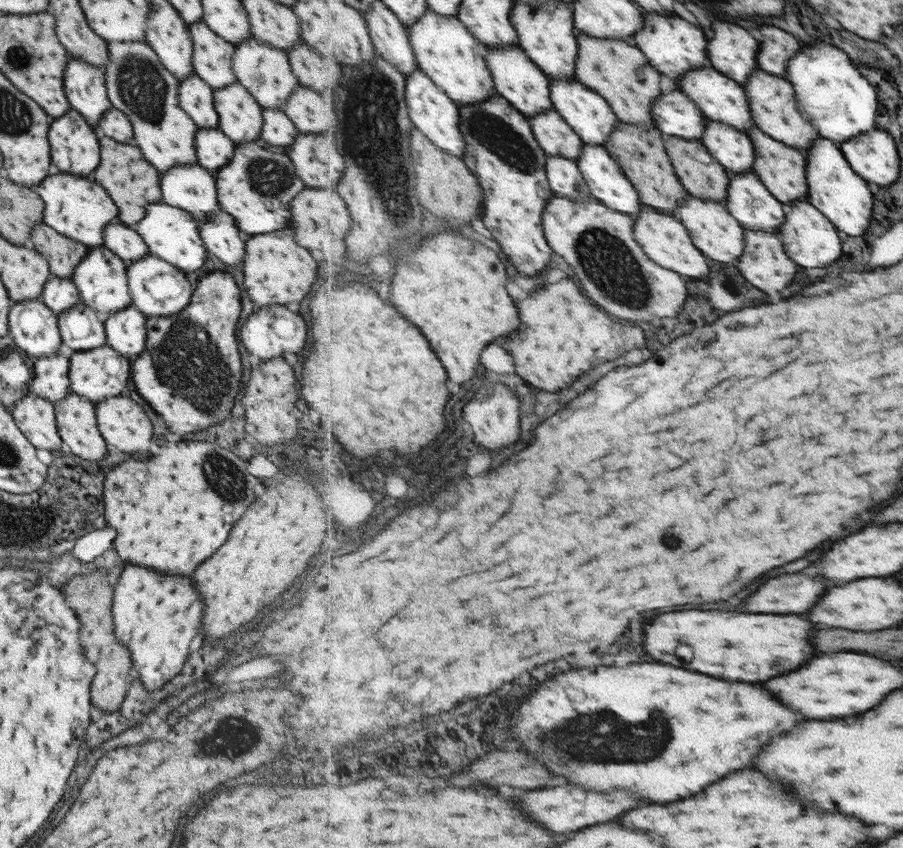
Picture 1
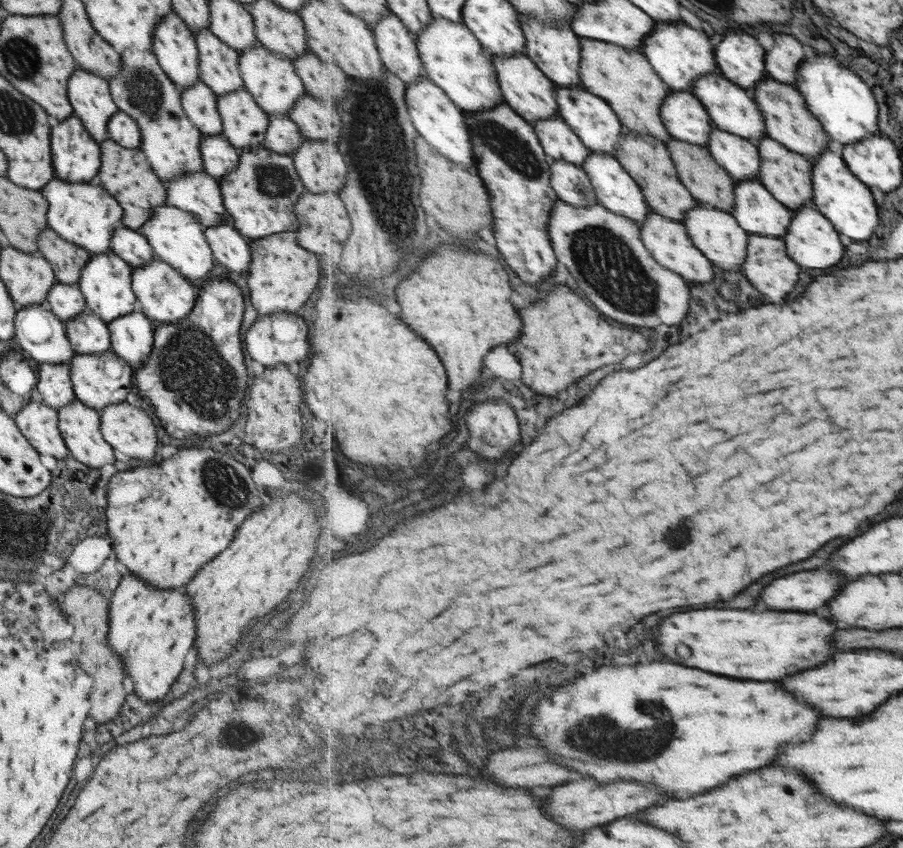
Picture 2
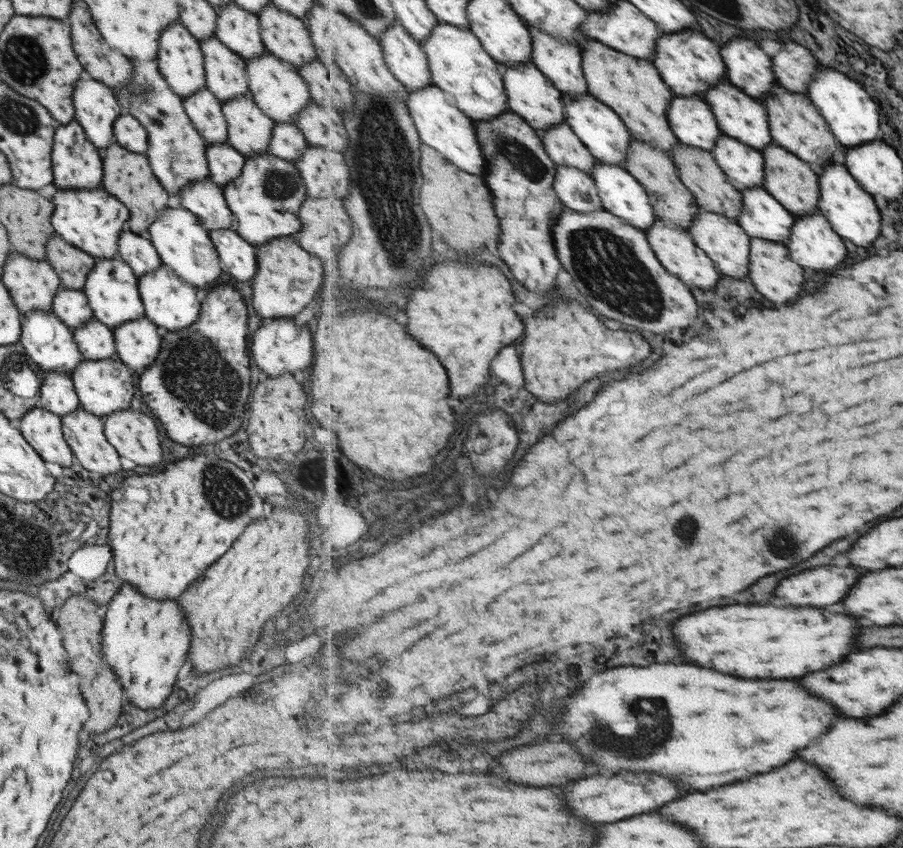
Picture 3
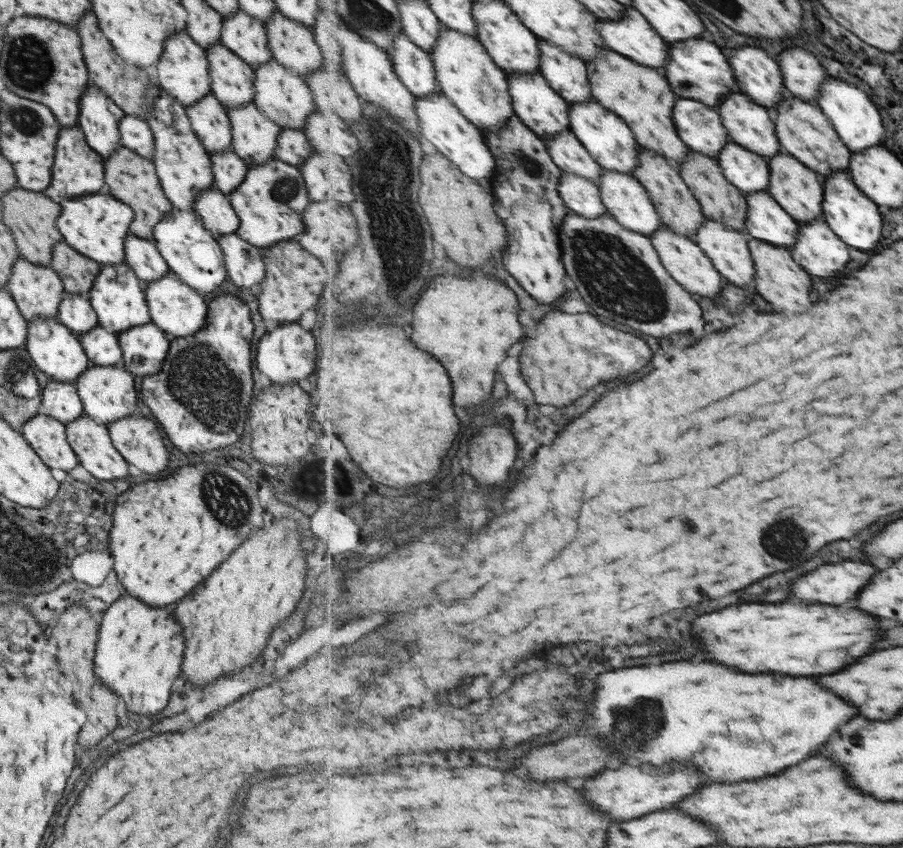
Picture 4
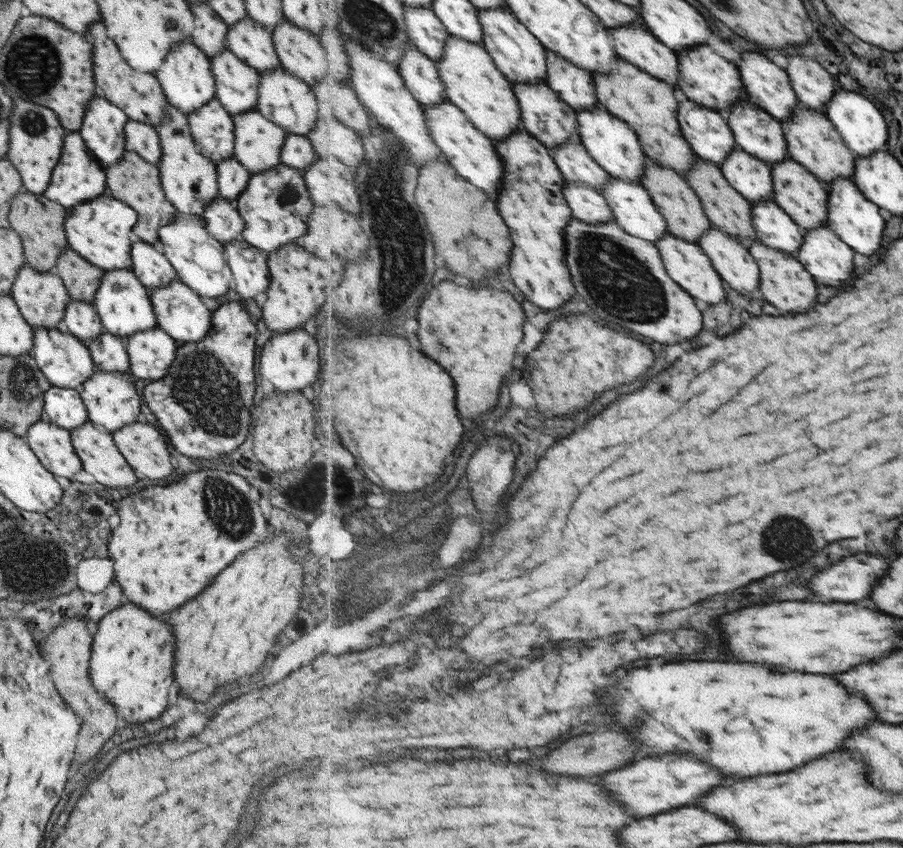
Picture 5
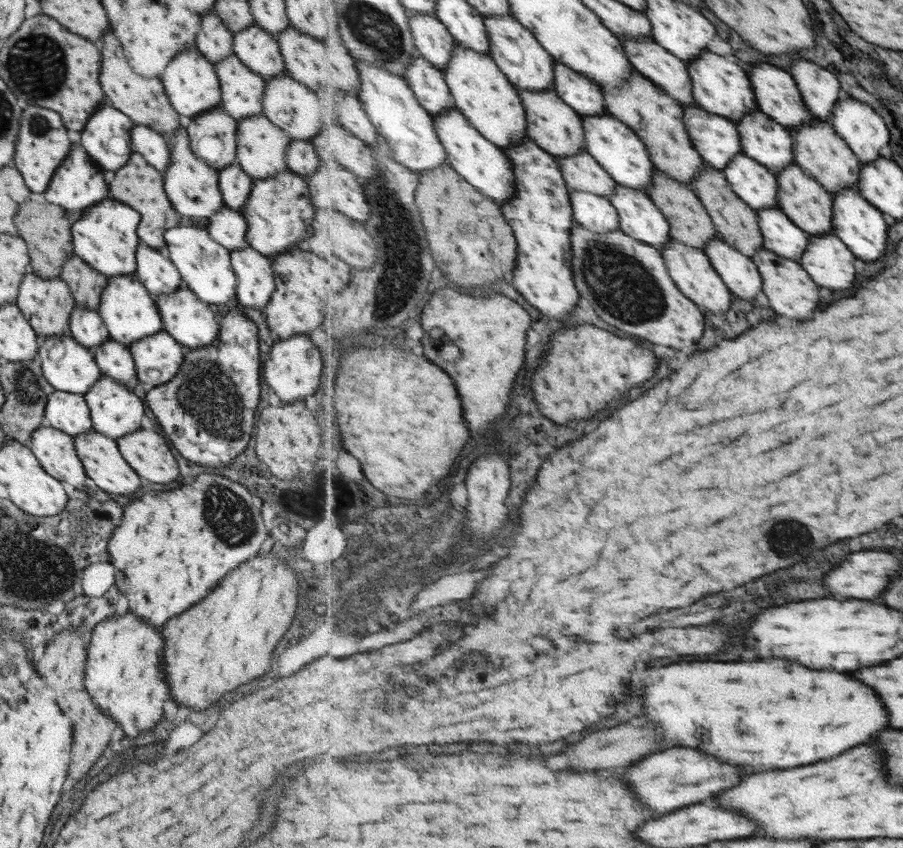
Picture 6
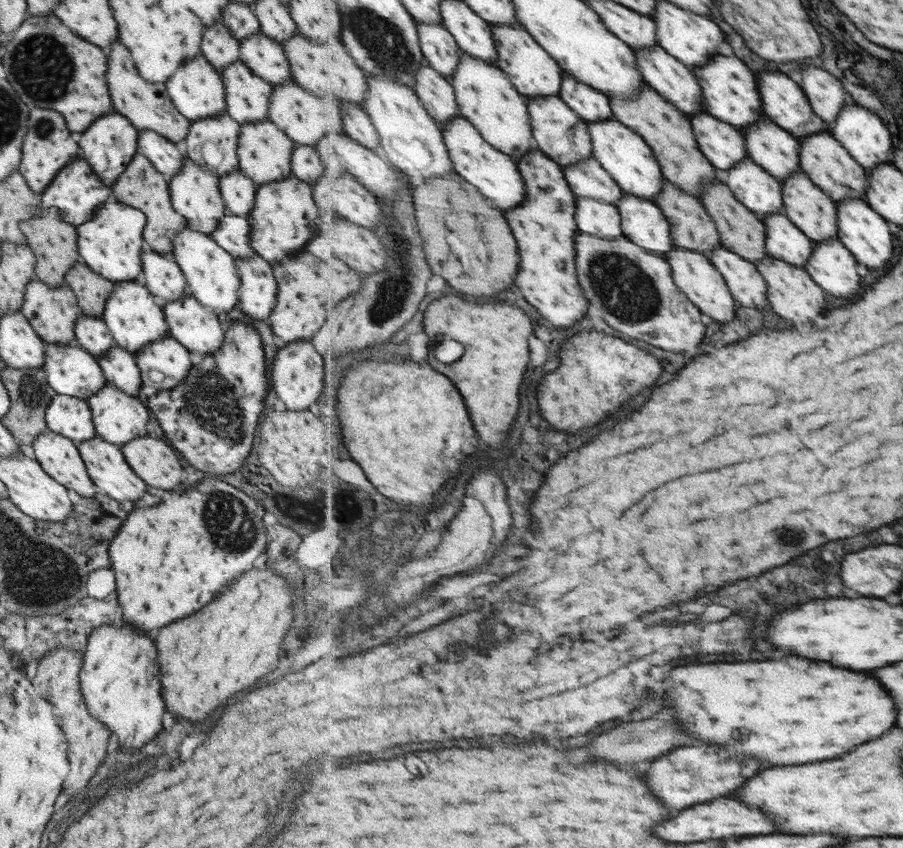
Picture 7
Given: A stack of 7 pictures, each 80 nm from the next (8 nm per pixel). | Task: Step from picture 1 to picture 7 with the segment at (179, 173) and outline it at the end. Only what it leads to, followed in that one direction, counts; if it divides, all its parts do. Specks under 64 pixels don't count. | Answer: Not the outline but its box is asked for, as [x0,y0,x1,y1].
[210,213,255,258]

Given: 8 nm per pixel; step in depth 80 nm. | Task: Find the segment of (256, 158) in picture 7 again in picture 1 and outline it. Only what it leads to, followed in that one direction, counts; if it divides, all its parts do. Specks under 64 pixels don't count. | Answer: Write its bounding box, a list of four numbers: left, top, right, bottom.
[212,82,262,144]

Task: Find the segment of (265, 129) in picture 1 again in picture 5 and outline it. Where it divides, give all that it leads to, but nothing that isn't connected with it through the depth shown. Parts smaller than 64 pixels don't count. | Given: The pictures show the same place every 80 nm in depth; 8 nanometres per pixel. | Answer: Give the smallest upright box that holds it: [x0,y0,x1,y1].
[279,133,317,172]

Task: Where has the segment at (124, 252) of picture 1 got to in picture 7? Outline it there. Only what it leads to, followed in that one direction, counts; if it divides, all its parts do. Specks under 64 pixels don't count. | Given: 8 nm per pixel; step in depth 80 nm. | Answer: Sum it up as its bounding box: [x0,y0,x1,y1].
[140,248,187,302]

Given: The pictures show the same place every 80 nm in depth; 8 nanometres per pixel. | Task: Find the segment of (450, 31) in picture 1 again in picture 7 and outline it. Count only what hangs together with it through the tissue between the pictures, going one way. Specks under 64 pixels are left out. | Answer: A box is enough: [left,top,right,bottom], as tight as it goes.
[450,52,536,162]

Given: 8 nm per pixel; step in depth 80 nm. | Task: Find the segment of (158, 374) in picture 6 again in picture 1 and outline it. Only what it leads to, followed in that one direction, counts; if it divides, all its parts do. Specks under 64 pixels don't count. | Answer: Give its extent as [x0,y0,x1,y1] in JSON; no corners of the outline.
[102,304,145,359]

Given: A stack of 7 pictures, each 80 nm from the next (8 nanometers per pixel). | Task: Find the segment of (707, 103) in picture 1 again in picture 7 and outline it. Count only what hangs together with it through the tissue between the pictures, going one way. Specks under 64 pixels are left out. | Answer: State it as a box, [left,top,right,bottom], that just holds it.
[742,118,801,180]

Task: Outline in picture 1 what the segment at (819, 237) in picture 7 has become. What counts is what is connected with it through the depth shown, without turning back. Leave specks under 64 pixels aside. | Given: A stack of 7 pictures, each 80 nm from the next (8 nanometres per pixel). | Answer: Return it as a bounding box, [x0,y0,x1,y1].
[748,127,809,205]

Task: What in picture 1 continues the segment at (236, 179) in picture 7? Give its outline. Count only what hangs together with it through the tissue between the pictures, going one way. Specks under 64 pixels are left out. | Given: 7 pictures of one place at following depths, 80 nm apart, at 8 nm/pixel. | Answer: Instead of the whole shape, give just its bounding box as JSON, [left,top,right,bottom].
[194,128,235,173]

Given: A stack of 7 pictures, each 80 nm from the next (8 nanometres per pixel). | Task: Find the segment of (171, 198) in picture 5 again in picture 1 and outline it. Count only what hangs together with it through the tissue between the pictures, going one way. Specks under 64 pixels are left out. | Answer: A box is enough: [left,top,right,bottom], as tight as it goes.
[104,42,197,174]

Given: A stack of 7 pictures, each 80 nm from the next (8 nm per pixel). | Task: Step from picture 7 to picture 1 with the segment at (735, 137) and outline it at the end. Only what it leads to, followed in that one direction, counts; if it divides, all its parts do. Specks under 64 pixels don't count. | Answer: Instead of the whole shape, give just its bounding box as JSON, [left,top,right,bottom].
[652,90,708,140]

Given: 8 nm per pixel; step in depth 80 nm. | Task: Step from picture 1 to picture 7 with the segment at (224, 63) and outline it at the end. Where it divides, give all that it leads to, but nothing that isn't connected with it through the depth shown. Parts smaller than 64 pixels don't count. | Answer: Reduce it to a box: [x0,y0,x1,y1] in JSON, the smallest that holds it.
[219,59,273,125]

